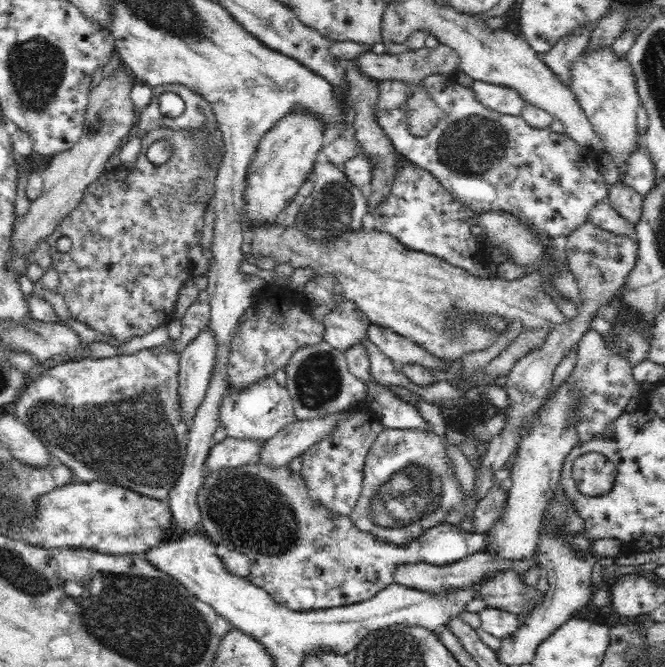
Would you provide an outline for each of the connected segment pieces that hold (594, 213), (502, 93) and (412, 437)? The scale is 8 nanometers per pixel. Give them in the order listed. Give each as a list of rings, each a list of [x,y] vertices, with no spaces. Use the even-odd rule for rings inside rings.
[[[608,197],[596,200],[596,204],[593,204],[592,208],[588,208],[587,222],[616,234],[626,234],[634,240],[637,239],[635,228],[628,225],[627,220],[618,216]]]
[[[473,80],[473,82],[471,90],[481,106],[499,114],[521,116],[522,108],[526,103],[514,90],[489,84],[483,80]]]
[[[383,426],[365,456],[360,496],[352,509],[351,517],[364,532],[372,532],[379,541],[395,545],[410,544],[432,527],[448,523],[456,511],[464,509],[466,496],[454,466],[450,464],[446,439],[425,428],[388,428]]]

